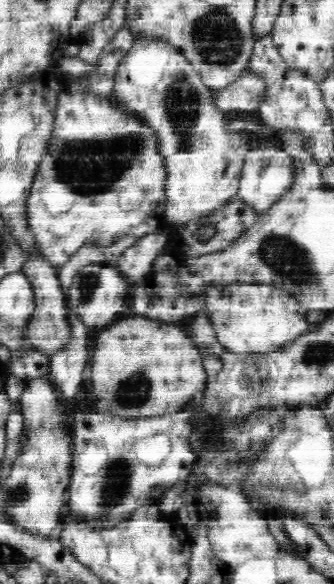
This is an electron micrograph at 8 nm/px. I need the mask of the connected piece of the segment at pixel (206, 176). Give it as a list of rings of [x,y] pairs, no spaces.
[[[136,36],[132,48],[126,52],[116,70],[113,98],[128,112],[136,115],[142,123],[148,124],[157,133],[158,151],[165,159],[165,197],[163,224],[169,230],[186,226],[196,219],[207,218],[212,211],[226,207],[238,193],[244,162],[248,152],[253,149],[254,133],[231,129],[226,112],[215,107],[213,91],[208,88],[196,72],[191,61],[166,40],[157,40],[155,36]]]

